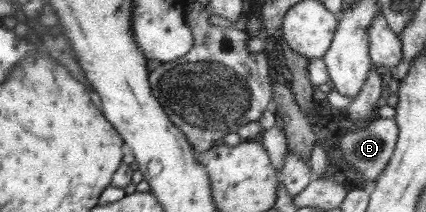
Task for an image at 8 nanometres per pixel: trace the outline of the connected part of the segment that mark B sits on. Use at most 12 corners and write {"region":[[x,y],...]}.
{"region":[[377,117],[340,136],[346,163],[377,180],[393,156],[395,119]]}

